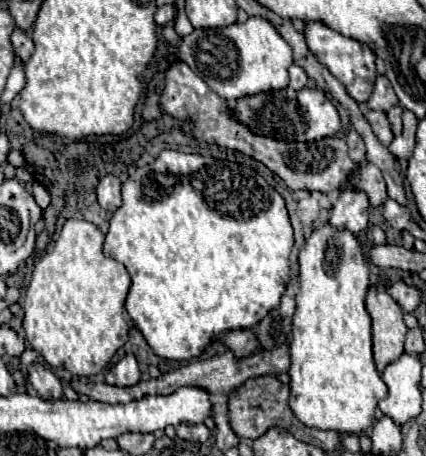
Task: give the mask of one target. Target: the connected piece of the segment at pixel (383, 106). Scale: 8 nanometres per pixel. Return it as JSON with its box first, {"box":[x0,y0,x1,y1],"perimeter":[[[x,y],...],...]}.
{"box":[367,76,399,110],"perimeter":[[[377,76],[377,82],[375,82],[375,90],[371,94],[371,98],[367,100],[367,108],[369,110],[389,110],[393,108],[395,104],[399,104],[395,92],[393,92],[393,86],[389,84],[389,80],[385,76]]]}

